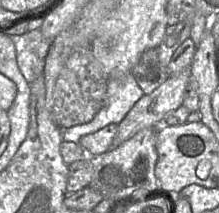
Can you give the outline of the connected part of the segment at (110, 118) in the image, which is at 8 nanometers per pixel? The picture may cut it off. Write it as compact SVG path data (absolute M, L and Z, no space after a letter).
M133 73L124 78L110 78L106 105L86 124L61 128L62 140L80 143L83 136L95 133L110 125L119 125L135 103L145 95Z

